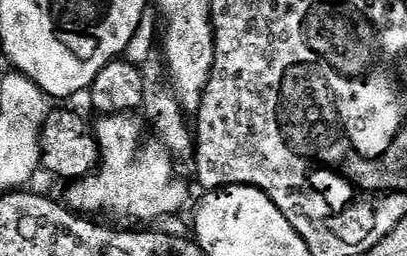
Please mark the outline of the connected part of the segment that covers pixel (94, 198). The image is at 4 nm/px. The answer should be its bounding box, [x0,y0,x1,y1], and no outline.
[64,113,190,224]

